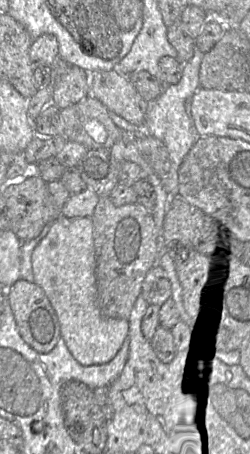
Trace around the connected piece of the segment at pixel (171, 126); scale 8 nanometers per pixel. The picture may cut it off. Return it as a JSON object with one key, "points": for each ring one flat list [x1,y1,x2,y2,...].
{"points":[[195,46,192,58,183,64,182,78,175,85,165,86,161,95,152,100,146,113,144,132,161,140,172,158,174,164,180,165,200,137,196,131,194,121,186,112,186,101,201,87,199,83,199,70,204,53]]}

